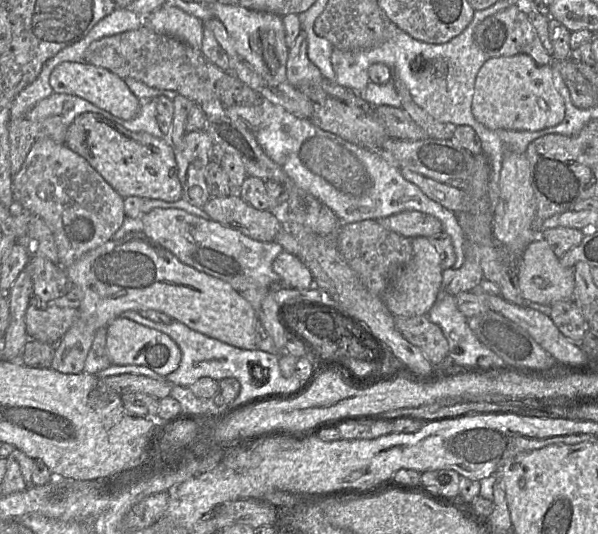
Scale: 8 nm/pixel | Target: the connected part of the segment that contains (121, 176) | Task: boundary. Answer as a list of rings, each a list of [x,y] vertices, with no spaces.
[[[86,112],[69,126],[65,145],[83,157],[122,198],[137,196],[165,202],[182,198],[174,148],[166,137],[131,132],[100,114]]]

